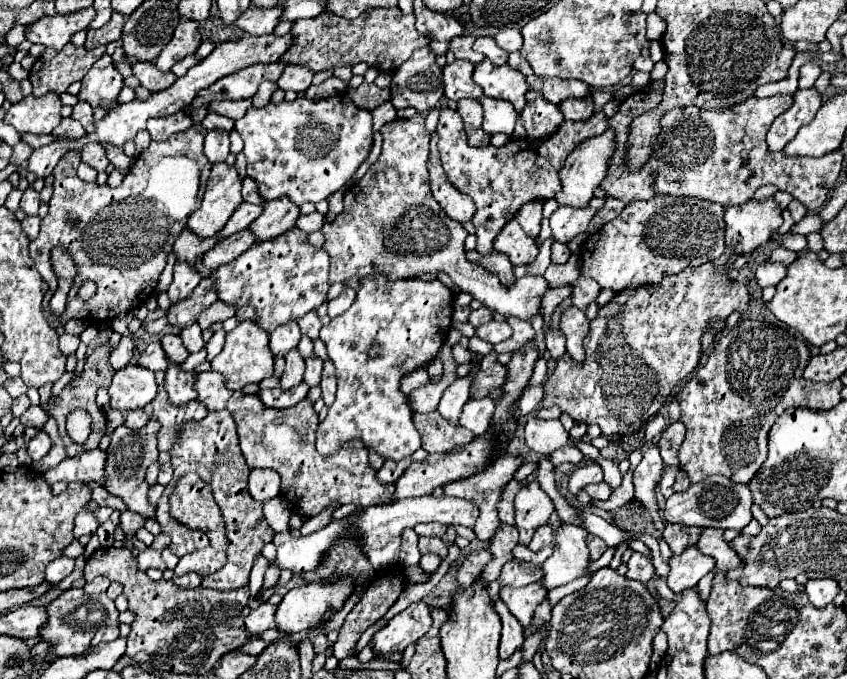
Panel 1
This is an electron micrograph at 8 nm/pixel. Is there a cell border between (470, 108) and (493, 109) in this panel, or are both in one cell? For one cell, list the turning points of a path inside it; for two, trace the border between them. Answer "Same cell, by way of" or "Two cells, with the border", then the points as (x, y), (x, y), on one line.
Two cells, with the border (479, 99), (483, 107), (482, 129), (484, 129), (484, 131), (491, 136)

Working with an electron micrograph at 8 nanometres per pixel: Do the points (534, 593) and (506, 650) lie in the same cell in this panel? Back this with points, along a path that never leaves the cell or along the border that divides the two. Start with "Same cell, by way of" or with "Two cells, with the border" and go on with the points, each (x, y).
Two cells, with the border (499, 598), (506, 604), (510, 613), (520, 621), (524, 628)

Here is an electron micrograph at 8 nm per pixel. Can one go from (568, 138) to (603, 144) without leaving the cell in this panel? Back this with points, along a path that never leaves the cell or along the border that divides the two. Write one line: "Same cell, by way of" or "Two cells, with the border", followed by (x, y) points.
Two cells, with the border (555, 197), (562, 190), (559, 174), (565, 165), (568, 155), (582, 141), (602, 135), (609, 128)

